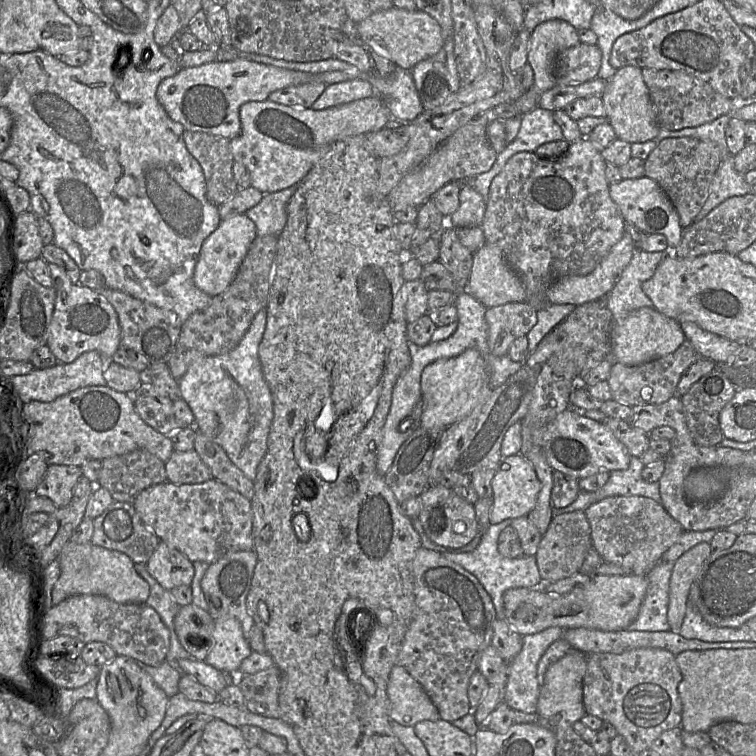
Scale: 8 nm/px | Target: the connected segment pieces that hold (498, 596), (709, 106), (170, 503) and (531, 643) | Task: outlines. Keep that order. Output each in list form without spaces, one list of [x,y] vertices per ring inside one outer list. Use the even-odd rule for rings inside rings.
[[[506,519],[498,524],[489,524],[481,534],[477,547],[470,552],[443,550],[441,553],[449,561],[460,565],[478,579],[492,599],[498,618],[503,618],[503,594],[506,590],[512,588],[541,589],[543,585],[534,556],[507,558],[498,551],[498,537],[504,528],[512,524],[513,520]]]
[[[641,69],[643,80],[655,108],[660,129],[677,131],[711,122],[729,114],[738,99],[730,99],[716,92],[708,83],[683,71]]]
[[[215,479],[200,484],[160,483],[140,492],[132,501],[132,505],[145,526],[152,530],[160,541],[179,550],[192,562],[211,564],[230,551],[253,551],[251,500]]]
[[[550,627],[523,636],[519,654],[509,662],[504,702],[513,710],[536,713],[540,686],[537,665],[547,648],[562,638],[566,629]]]

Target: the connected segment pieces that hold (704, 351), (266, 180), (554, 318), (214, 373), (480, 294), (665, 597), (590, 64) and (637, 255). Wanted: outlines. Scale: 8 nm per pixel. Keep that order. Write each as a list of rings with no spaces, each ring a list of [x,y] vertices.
[[[679,322],[685,338],[703,357],[711,359],[718,365],[726,363],[728,358],[740,347],[737,341],[729,340],[702,329],[694,322]]]
[[[371,96],[348,104],[338,105],[324,110],[312,108],[293,108],[265,100],[247,102],[240,107],[240,134],[229,141],[229,149],[234,162],[242,163],[250,173],[251,187],[263,194],[278,192],[291,186],[298,186],[315,163],[332,143],[347,137],[366,135],[381,130],[388,125],[397,124],[378,96]]]
[[[546,304],[537,310],[537,323],[526,335],[528,355],[536,350],[543,338],[561,323],[575,307],[573,304]]]
[[[260,310],[253,318],[247,332],[232,351],[217,356],[194,359],[186,373],[178,380],[178,396],[191,409],[193,428],[218,443],[233,464],[254,481],[257,469],[267,452],[267,441],[273,420],[273,399],[266,383],[258,356],[258,347],[266,326],[266,310]]]
[[[485,244],[473,253],[472,270],[465,291],[484,307],[527,302],[527,292],[498,248]]]
[[[661,559],[646,575],[648,587],[636,619],[629,631],[670,631],[667,620],[669,604],[669,582],[673,563]]]
[[[578,44],[559,52],[554,62],[555,82],[561,86],[580,85],[597,77],[601,51],[596,45]]]
[[[636,250],[613,288],[605,295],[604,302],[612,313],[613,323],[627,317],[641,307],[654,307],[642,290],[642,284],[650,279],[658,265],[669,252]]]

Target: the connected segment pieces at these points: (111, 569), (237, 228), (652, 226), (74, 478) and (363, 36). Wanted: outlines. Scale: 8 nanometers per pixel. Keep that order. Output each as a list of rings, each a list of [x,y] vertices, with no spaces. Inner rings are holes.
[[[69,540],[58,560],[60,575],[52,590],[53,606],[73,595],[102,595],[120,604],[145,604],[149,596],[148,582],[135,571],[134,562],[122,552],[90,542],[77,544]]]
[[[244,214],[221,220],[218,228],[206,238],[202,245],[193,275],[195,286],[212,298],[223,293],[235,278],[256,237],[255,224]]]
[[[648,177],[621,180],[610,184],[609,194],[618,206],[626,224],[631,224],[646,234],[662,234],[666,237],[669,249],[677,247],[682,239],[684,228],[678,213],[660,186]]]
[[[48,465],[33,495],[48,497],[58,508],[64,507],[72,501],[74,486],[81,476],[79,466]]]
[[[392,6],[387,10],[375,12],[357,23],[357,29],[358,37],[363,42],[373,47],[381,55],[390,59],[395,66],[406,70],[411,70],[419,62],[438,53],[444,44],[443,33],[437,21],[419,9],[408,11]]]

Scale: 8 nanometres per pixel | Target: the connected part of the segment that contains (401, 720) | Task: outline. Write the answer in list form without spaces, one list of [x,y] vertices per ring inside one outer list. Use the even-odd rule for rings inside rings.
[[[394,665],[387,683],[389,717],[402,726],[439,720],[439,712],[422,686],[400,665]]]

